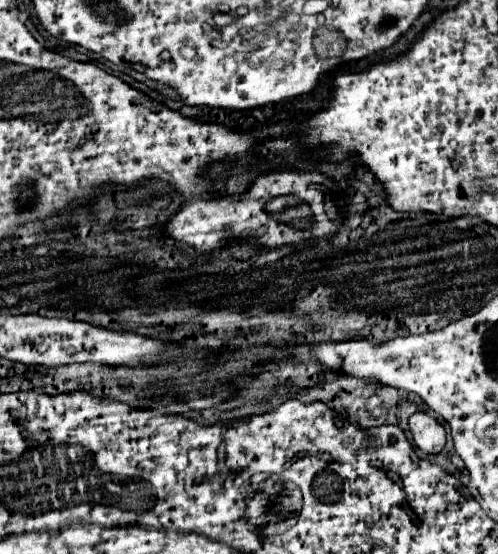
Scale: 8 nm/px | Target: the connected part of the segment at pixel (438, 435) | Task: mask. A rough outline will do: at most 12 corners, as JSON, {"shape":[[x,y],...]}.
{"shape":[[424,412],[410,416],[416,446],[438,454],[446,444],[444,426]]}

